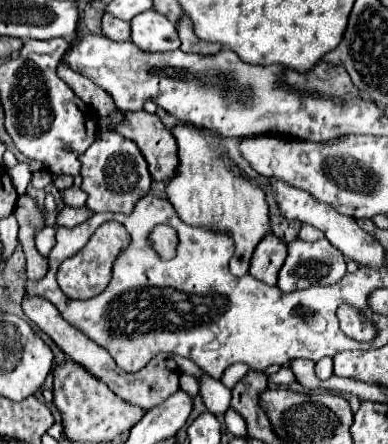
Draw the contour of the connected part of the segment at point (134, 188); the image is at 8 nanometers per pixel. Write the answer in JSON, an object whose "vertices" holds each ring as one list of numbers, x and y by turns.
{"vertices":[[103,132,85,154,81,154,81,188,89,194,87,206,93,212,131,212,139,198,151,188,151,174,147,162,135,142,121,138,115,132]]}

